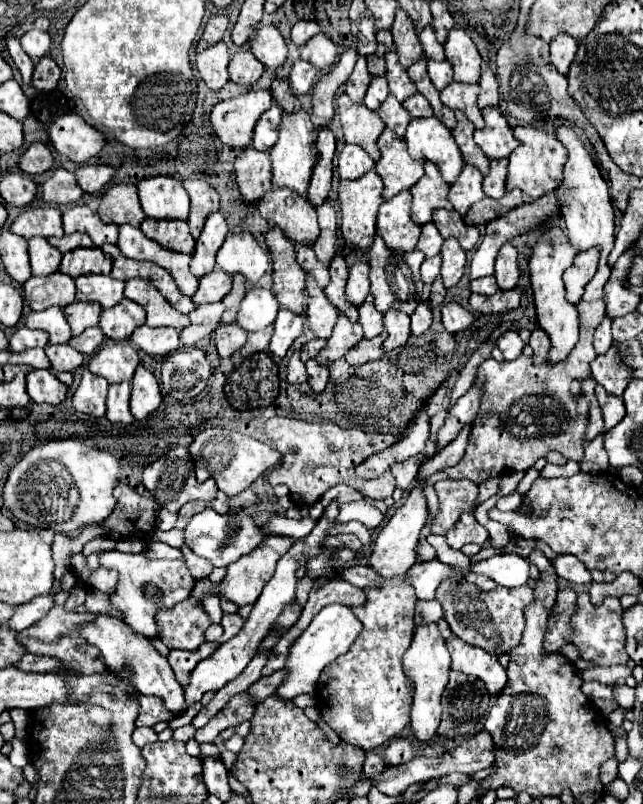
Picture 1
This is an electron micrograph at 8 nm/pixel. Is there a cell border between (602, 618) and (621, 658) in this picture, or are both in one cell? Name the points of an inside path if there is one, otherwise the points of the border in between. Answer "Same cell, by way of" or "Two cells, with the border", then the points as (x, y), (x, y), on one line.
Same cell, by way of (604, 647)

